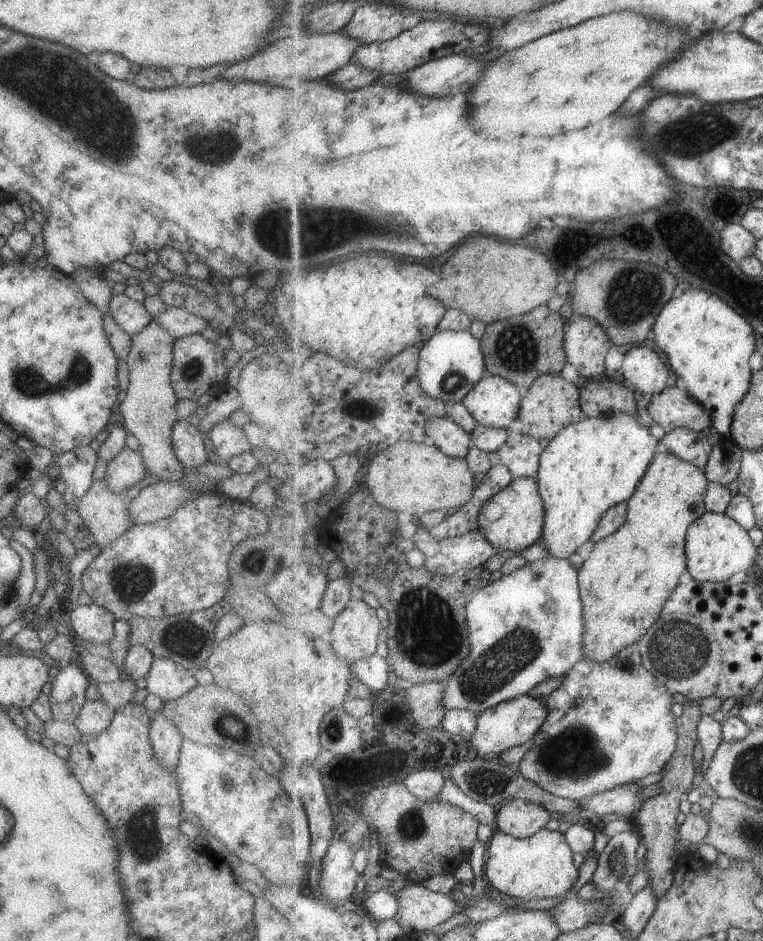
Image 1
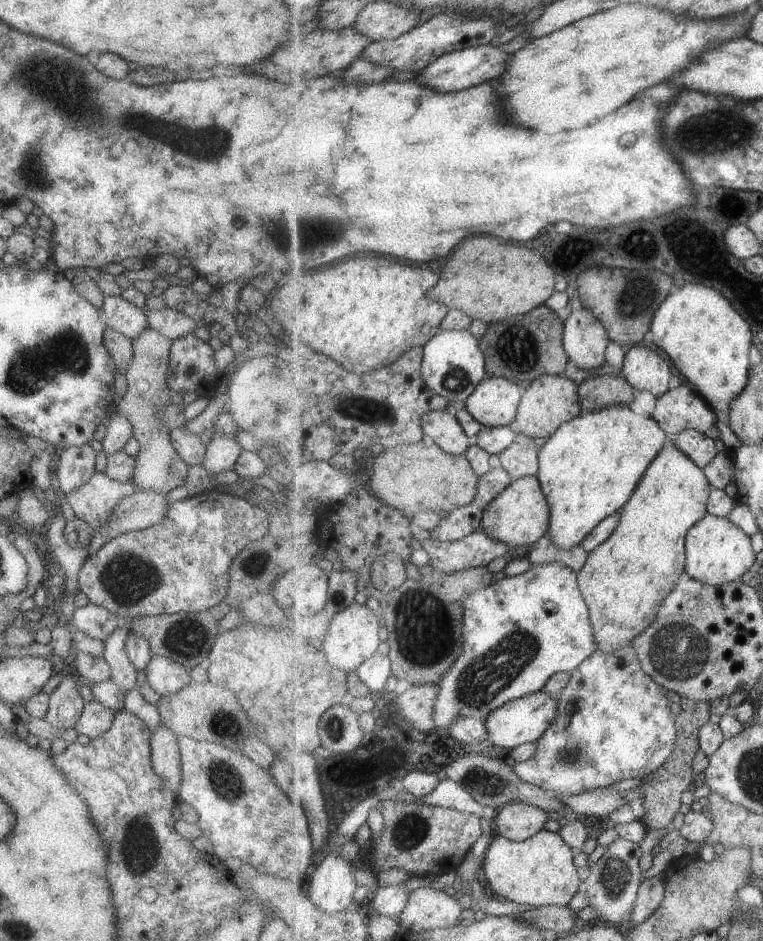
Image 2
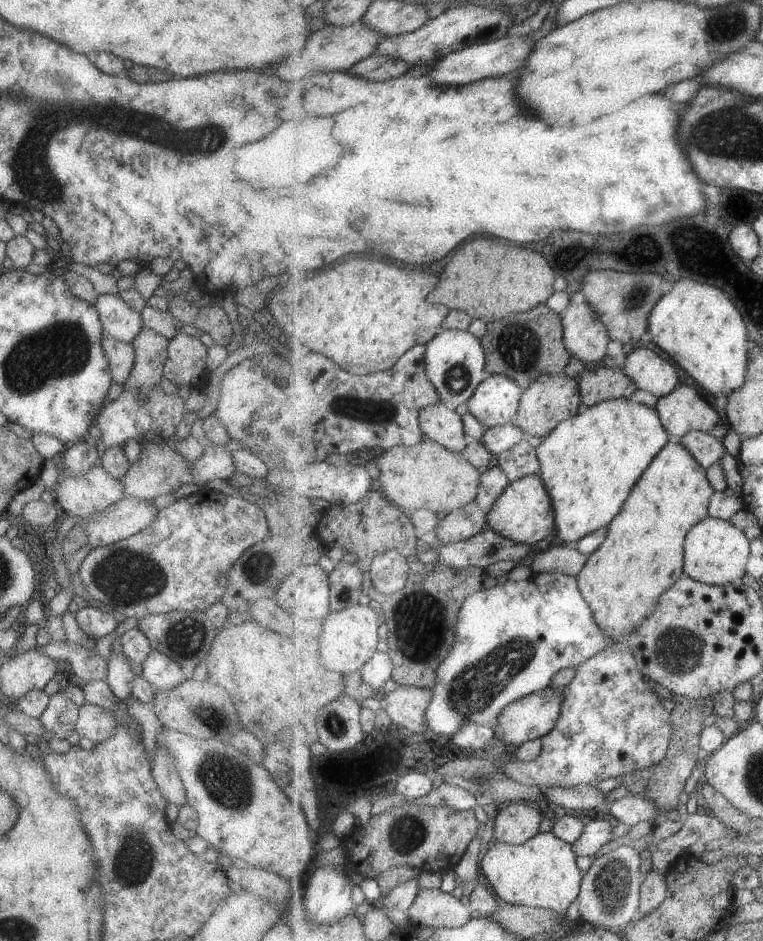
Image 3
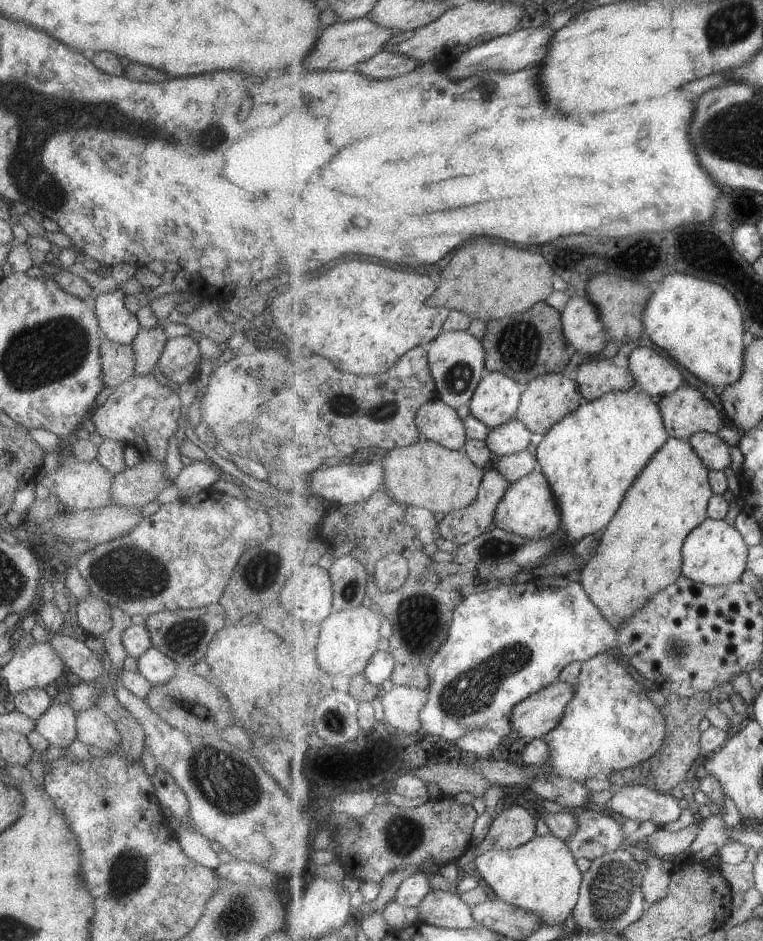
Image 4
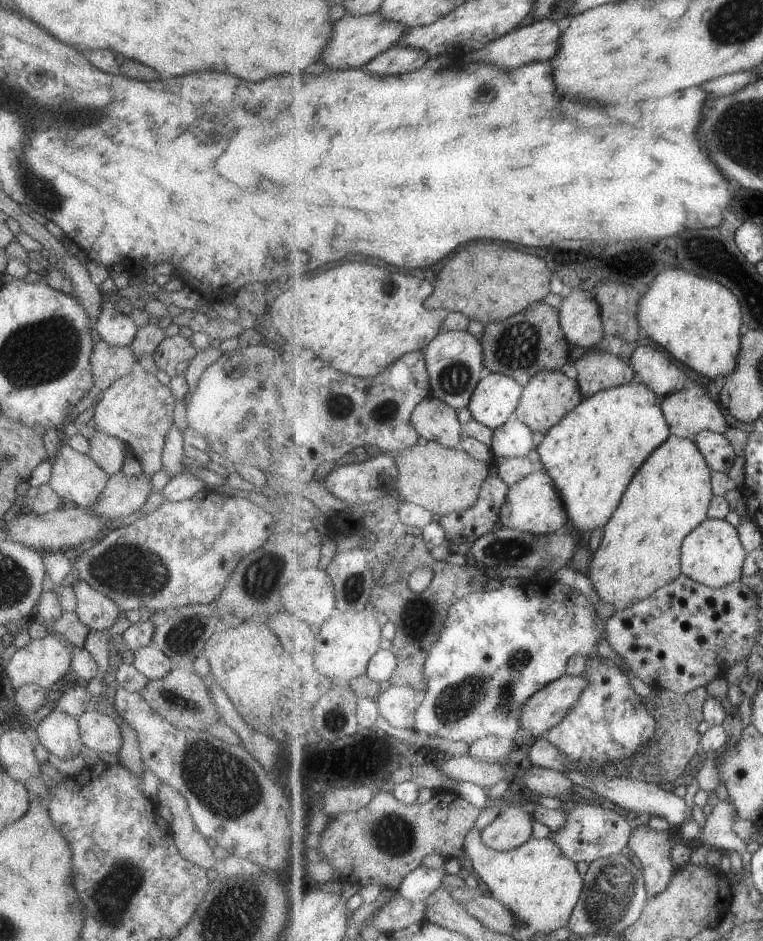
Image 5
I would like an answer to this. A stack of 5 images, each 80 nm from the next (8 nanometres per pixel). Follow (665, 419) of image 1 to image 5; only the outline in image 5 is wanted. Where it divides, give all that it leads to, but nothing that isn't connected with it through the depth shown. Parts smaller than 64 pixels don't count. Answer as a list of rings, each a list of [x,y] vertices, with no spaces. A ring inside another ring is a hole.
[[[688,385],[675,395],[662,398],[661,404],[671,435],[694,439],[704,431],[723,434],[729,428],[725,414],[705,386]]]

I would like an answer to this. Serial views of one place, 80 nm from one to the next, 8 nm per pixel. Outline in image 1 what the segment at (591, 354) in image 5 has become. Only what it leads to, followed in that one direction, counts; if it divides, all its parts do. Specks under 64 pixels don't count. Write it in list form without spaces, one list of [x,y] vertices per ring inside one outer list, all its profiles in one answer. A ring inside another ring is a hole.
[[[604,378],[589,379],[581,386],[580,403],[584,418],[613,413],[636,415],[635,393],[625,382],[616,384],[610,380],[606,382]]]

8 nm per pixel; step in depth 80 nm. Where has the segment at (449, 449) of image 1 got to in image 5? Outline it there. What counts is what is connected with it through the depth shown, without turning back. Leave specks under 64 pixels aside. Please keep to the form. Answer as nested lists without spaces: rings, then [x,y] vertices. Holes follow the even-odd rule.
[[[427,396],[411,418],[419,435],[427,441],[455,449],[462,443],[465,431],[457,418],[457,410],[439,398]]]

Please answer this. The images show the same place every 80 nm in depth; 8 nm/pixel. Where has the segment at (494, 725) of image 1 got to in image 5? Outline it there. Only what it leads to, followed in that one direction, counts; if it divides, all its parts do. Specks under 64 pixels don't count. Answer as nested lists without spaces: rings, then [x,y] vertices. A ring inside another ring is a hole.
[[[585,672],[575,675],[566,673],[547,684],[524,706],[522,729],[533,736],[548,733],[566,720],[589,686],[591,680],[587,680]]]

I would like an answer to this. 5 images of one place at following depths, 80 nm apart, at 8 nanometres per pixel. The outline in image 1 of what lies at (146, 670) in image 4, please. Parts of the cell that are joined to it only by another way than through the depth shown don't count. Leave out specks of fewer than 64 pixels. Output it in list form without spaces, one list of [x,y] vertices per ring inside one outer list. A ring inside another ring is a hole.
[[[166,658],[153,659],[144,680],[147,692],[159,696],[163,702],[179,698],[198,685],[193,672]]]

